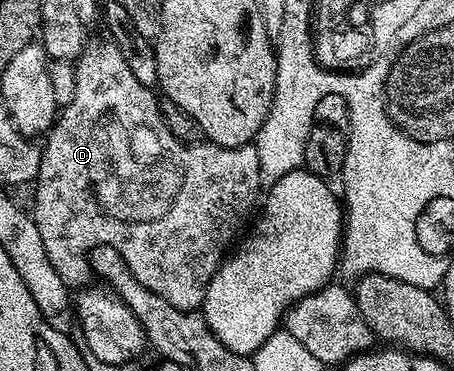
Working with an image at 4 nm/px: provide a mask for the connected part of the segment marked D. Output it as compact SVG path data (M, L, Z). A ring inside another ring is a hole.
M110 38L99 40L96 44L95 41L88 43L79 59L74 61L74 66L77 90L73 90L73 102L62 105L61 111L56 115L55 123L51 126L51 131L46 133L47 145L45 143L42 145L41 166L37 178L33 181L33 189L35 188L33 219L37 226L37 234L41 234L41 242L45 242L45 254L49 254L49 262L53 262L53 270L57 270L57 274L61 274L68 289L82 289L90 281L87 279L92 279L93 276L89 259L91 251L102 244L113 246L113 250L117 250L121 254L121 258L125 258L133 278L137 278L137 282L141 282L141 286L153 290L153 294L165 298L178 308L202 309L205 290L209 286L213 274L223 263L229 249L236 243L237 237L240 235L239 227L246 222L247 215L251 211L253 211L252 213L256 211L257 201L261 196L261 158L257 156L254 143L242 144L240 148L222 148L220 144L210 142L183 144L173 136L169 126L166 125L166 118L162 116L159 109L160 97L154 96L148 85L137 82L133 70L129 70L129 62L125 62L125 54L121 54L115 41Z

